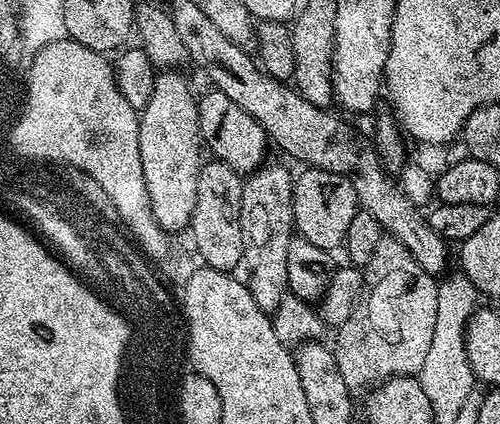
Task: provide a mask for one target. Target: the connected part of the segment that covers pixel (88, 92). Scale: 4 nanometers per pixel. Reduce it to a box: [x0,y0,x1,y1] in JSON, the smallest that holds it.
[17,37,162,249]

